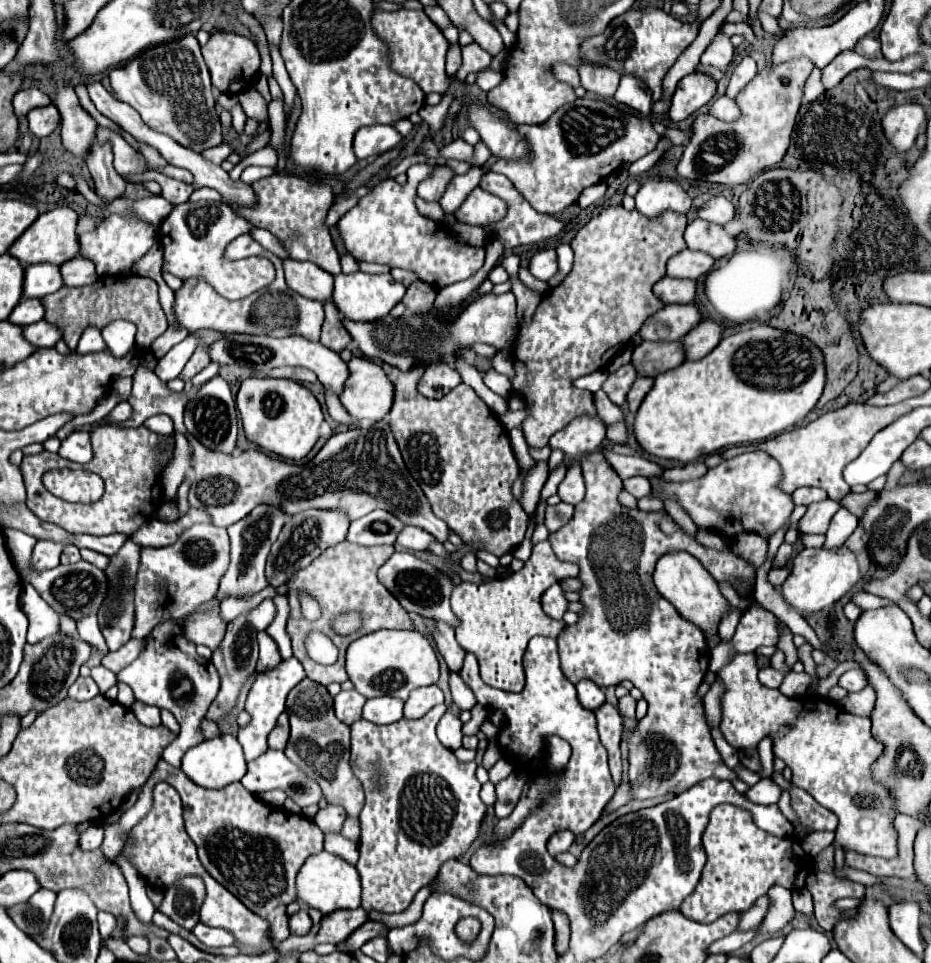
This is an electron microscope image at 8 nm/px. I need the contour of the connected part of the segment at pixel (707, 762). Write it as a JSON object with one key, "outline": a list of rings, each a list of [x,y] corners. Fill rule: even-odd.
{"outline":[[[601,452],[583,456],[581,468],[587,494],[583,502],[575,506],[573,520],[549,536],[549,542],[561,560],[579,564],[581,572],[577,578],[583,584],[583,588],[579,590],[581,596],[579,602],[583,604],[583,612],[579,614],[577,624],[567,626],[559,634],[561,670],[571,684],[577,684],[579,680],[593,680],[597,686],[605,688],[629,680],[633,686],[641,690],[643,698],[649,702],[649,716],[641,718],[635,724],[635,728],[629,730],[627,736],[629,784],[631,796],[635,800],[647,800],[665,794],[681,794],[707,778],[733,782],[739,776],[721,760],[721,754],[717,752],[713,738],[709,736],[709,726],[703,716],[703,702],[695,696],[695,690],[699,688],[709,670],[707,640],[699,628],[695,628],[691,622],[679,616],[671,602],[659,596],[651,574],[657,560],[663,554],[685,550],[697,558],[715,580],[725,581],[739,594],[743,594],[749,592],[755,584],[755,566],[751,566],[745,558],[739,558],[739,554],[735,554],[733,550],[711,550],[695,542],[695,536],[683,532],[683,528],[675,524],[675,520],[667,512],[641,512],[623,506],[619,502],[623,482],[607,464]],[[599,578],[605,578],[605,592]]]}

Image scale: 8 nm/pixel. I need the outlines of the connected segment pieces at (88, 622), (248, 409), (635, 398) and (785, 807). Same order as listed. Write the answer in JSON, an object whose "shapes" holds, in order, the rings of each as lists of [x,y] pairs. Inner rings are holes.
{"shapes":[[[[87,616],[83,620],[77,622],[77,630],[79,630],[79,638],[87,644],[91,644],[93,648],[97,648],[101,652],[101,656],[105,656],[109,652],[107,644],[105,644],[105,638],[99,630],[99,624],[97,624],[97,616]]],[[[247,378],[237,392],[237,408],[241,412],[247,440],[285,460],[299,462],[319,438],[319,426],[323,422],[321,406],[317,398],[295,380]]],[[[637,378],[635,384],[631,386],[629,394],[627,394],[627,402],[629,402],[629,410],[637,412],[643,398],[649,394],[649,390],[653,388],[653,380],[651,378]]],[[[783,790],[783,792],[781,792],[781,798],[779,798],[779,802],[777,802],[777,804],[779,804],[779,810],[781,810],[781,812],[783,812],[791,822],[793,822],[793,826],[797,828],[795,814],[793,814],[793,810],[791,810],[791,806],[789,806],[789,792],[787,792],[787,790]]]]}

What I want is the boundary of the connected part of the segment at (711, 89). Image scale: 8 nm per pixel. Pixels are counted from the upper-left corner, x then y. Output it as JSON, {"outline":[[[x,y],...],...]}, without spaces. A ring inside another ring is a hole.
{"outline":[[[693,72],[685,76],[677,84],[677,90],[673,94],[673,104],[669,110],[671,120],[681,122],[699,108],[703,108],[715,96],[715,90],[717,90],[717,82],[707,74]]]}

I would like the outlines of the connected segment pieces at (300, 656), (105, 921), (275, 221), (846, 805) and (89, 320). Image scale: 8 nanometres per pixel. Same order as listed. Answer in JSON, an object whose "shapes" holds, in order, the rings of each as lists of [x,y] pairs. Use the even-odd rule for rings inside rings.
{"shapes":[[[[339,542],[335,546],[331,546],[329,550],[325,550],[319,558],[315,558],[307,568],[299,570],[299,574],[295,574],[289,580],[289,606],[291,606],[291,616],[287,622],[287,632],[293,640],[293,656],[303,664],[307,676],[323,686],[329,686],[333,682],[343,684],[347,680],[347,672],[345,672],[345,650],[347,646],[365,636],[371,634],[375,630],[381,628],[399,628],[399,630],[411,630],[413,624],[409,620],[409,614],[403,610],[403,606],[393,598],[393,594],[379,582],[377,578],[377,570],[379,566],[383,566],[383,562],[387,562],[387,558],[391,558],[391,554],[395,552],[393,546],[357,546],[351,542]],[[299,594],[309,594],[317,600],[319,608],[321,608],[321,618],[319,620],[305,620],[301,614],[301,602],[299,602]],[[343,610],[359,610],[363,614],[363,628],[351,636],[337,636],[331,630],[331,620],[337,612]],[[317,630],[325,636],[329,636],[333,640],[333,644],[339,648],[339,660],[333,666],[323,666],[315,660],[309,658],[307,648],[305,648],[305,640],[307,636]]],[[[99,912],[97,914],[97,920],[99,920],[99,932],[101,932],[101,938],[107,940],[111,936],[111,930],[115,926],[115,916],[113,914],[107,914],[107,912]]],[[[269,176],[251,184],[257,194],[257,208],[245,210],[239,208],[237,214],[253,222],[257,228],[265,228],[275,234],[287,248],[293,260],[307,260],[319,264],[319,268],[329,274],[341,274],[339,254],[331,242],[329,228],[325,224],[325,214],[333,204],[333,192],[327,184],[311,184],[305,178],[297,176]]],[[[733,654],[717,676],[723,682],[721,732],[737,748],[755,748],[765,736],[773,736],[773,754],[793,770],[793,784],[807,790],[821,806],[839,818],[834,842],[818,854],[816,868],[832,872],[835,844],[863,856],[895,858],[897,834],[893,826],[895,796],[887,786],[875,782],[871,766],[883,752],[871,734],[871,720],[839,712],[839,706],[817,696],[787,698],[779,690],[763,686],[757,678],[755,654]]],[[[117,274],[117,276],[101,276],[91,286],[81,288],[67,288],[63,286],[59,292],[45,296],[43,300],[45,316],[51,316],[51,322],[63,328],[65,344],[75,350],[77,342],[85,328],[105,328],[113,320],[131,320],[137,327],[135,346],[137,348],[151,348],[151,344],[165,332],[165,314],[159,304],[157,284],[151,278],[133,276],[133,274]]]]}

